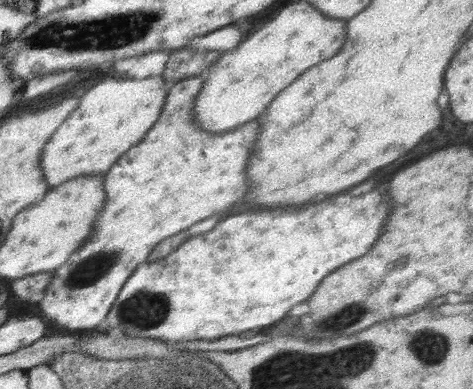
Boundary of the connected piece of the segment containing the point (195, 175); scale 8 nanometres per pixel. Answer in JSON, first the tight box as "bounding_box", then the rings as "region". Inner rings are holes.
{"bounding_box":[39,75,260,333],"region":[[[200,75],[187,78],[179,82],[175,82],[169,85],[169,97],[166,99],[165,110],[162,111],[161,118],[154,124],[154,127],[150,129],[146,137],[142,139],[135,147],[131,148],[131,151],[126,153],[114,164],[109,171],[104,174],[105,186],[106,186],[106,205],[102,209],[102,213],[98,215],[95,220],[93,230],[89,236],[89,239],[84,242],[82,247],[79,247],[70,255],[70,258],[63,263],[57,270],[51,271],[52,280],[44,291],[45,298],[39,302],[39,307],[45,317],[55,321],[57,325],[63,327],[64,332],[73,333],[79,331],[94,331],[94,329],[108,317],[110,310],[113,309],[114,302],[117,301],[119,293],[122,291],[123,284],[129,281],[131,274],[138,269],[141,265],[153,253],[154,249],[158,246],[158,243],[166,241],[168,238],[174,237],[176,234],[180,234],[186,231],[195,223],[199,223],[202,219],[207,219],[211,215],[217,215],[217,213],[225,213],[229,211],[237,201],[243,199],[245,191],[247,191],[247,175],[245,175],[245,167],[249,169],[250,151],[254,147],[254,143],[258,141],[258,135],[260,134],[259,121],[248,122],[244,126],[240,126],[238,129],[224,131],[222,134],[214,134],[210,131],[205,131],[203,128],[197,127],[194,122],[194,102],[199,96],[199,92],[203,90],[205,85],[205,79]]]}

